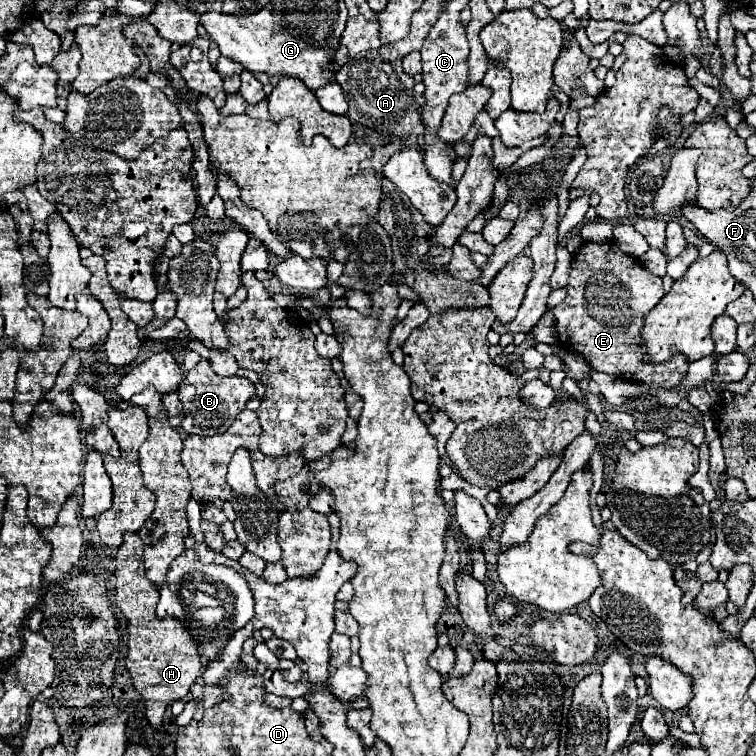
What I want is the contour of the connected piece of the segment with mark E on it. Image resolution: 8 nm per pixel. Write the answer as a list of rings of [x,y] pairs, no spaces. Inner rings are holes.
[[[584,243],[578,253],[572,257],[570,265],[570,279],[568,279],[568,295],[566,299],[552,309],[556,319],[556,333],[558,343],[564,351],[570,353],[582,353],[586,361],[592,365],[592,369],[610,373],[616,377],[626,377],[628,381],[640,381],[650,385],[676,385],[678,377],[686,373],[688,361],[684,357],[674,357],[674,361],[666,361],[666,365],[644,365],[642,361],[642,349],[638,349],[638,329],[642,327],[642,321],[646,313],[664,297],[662,279],[650,271],[646,271],[642,265],[638,265],[636,259],[622,253],[616,243]]]

